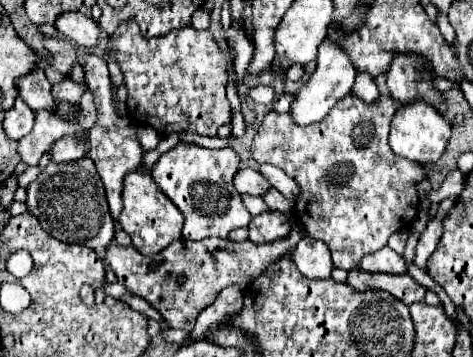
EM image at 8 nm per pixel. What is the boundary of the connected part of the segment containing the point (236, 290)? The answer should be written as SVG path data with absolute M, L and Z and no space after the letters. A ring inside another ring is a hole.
M236 284L220 290L214 304L210 304L208 308L204 308L204 312L200 312L200 316L196 320L196 326L192 330L192 340L200 340L210 324L226 322L230 316L240 312L242 300L244 300L244 290Z

